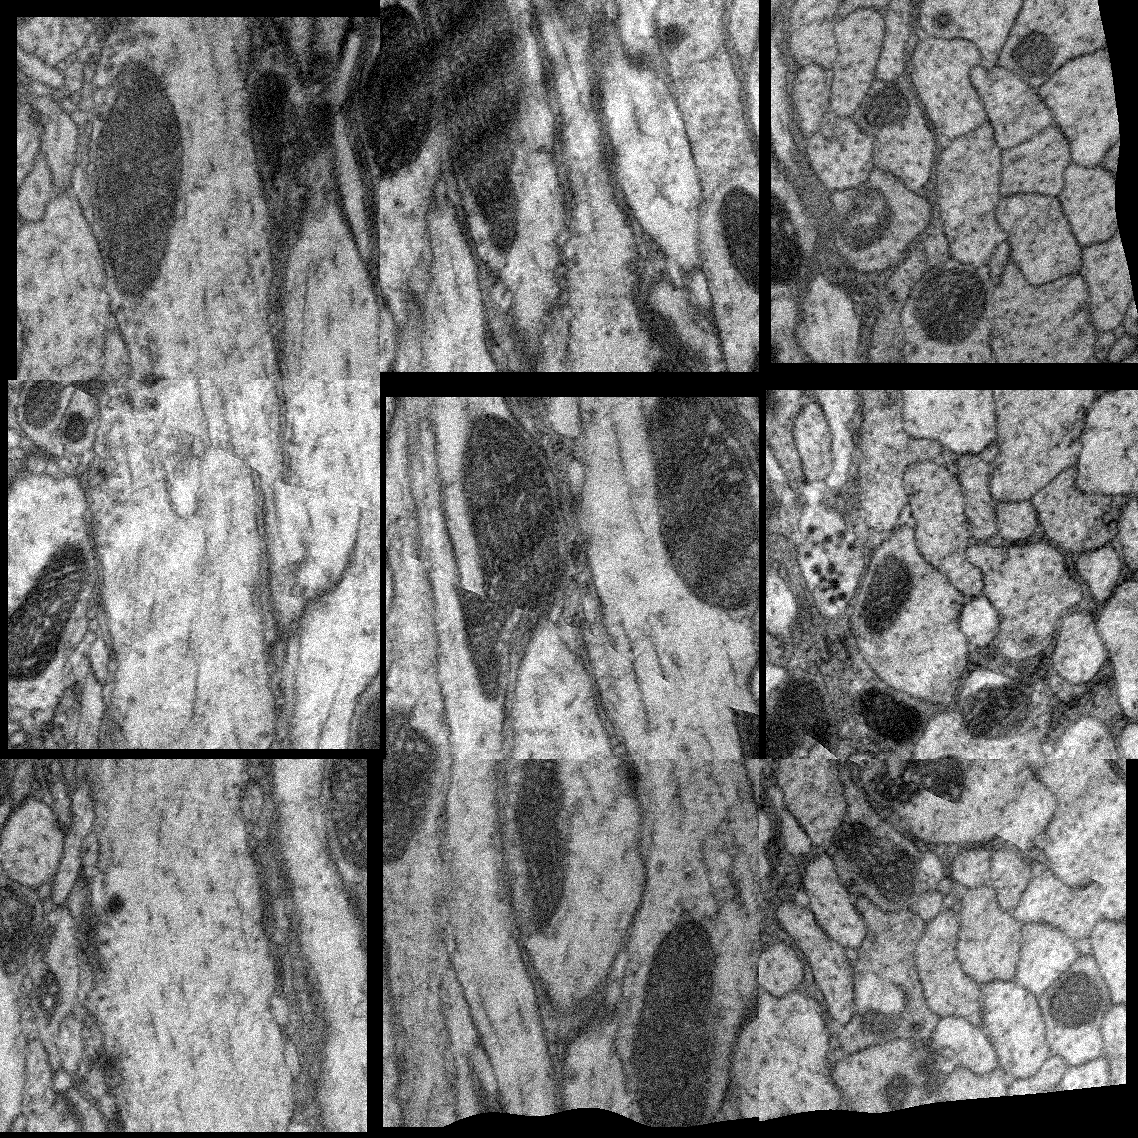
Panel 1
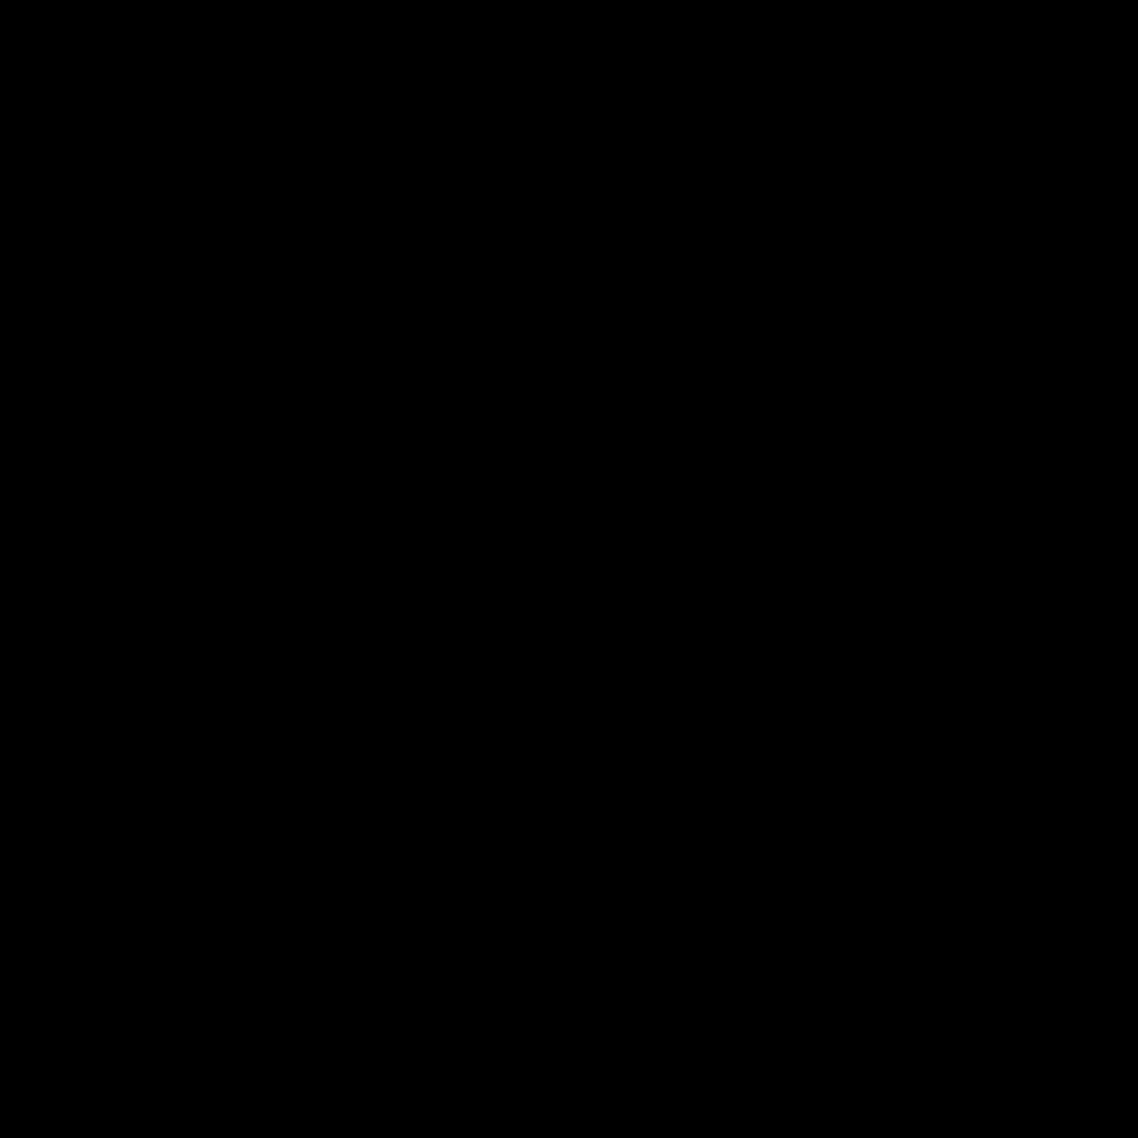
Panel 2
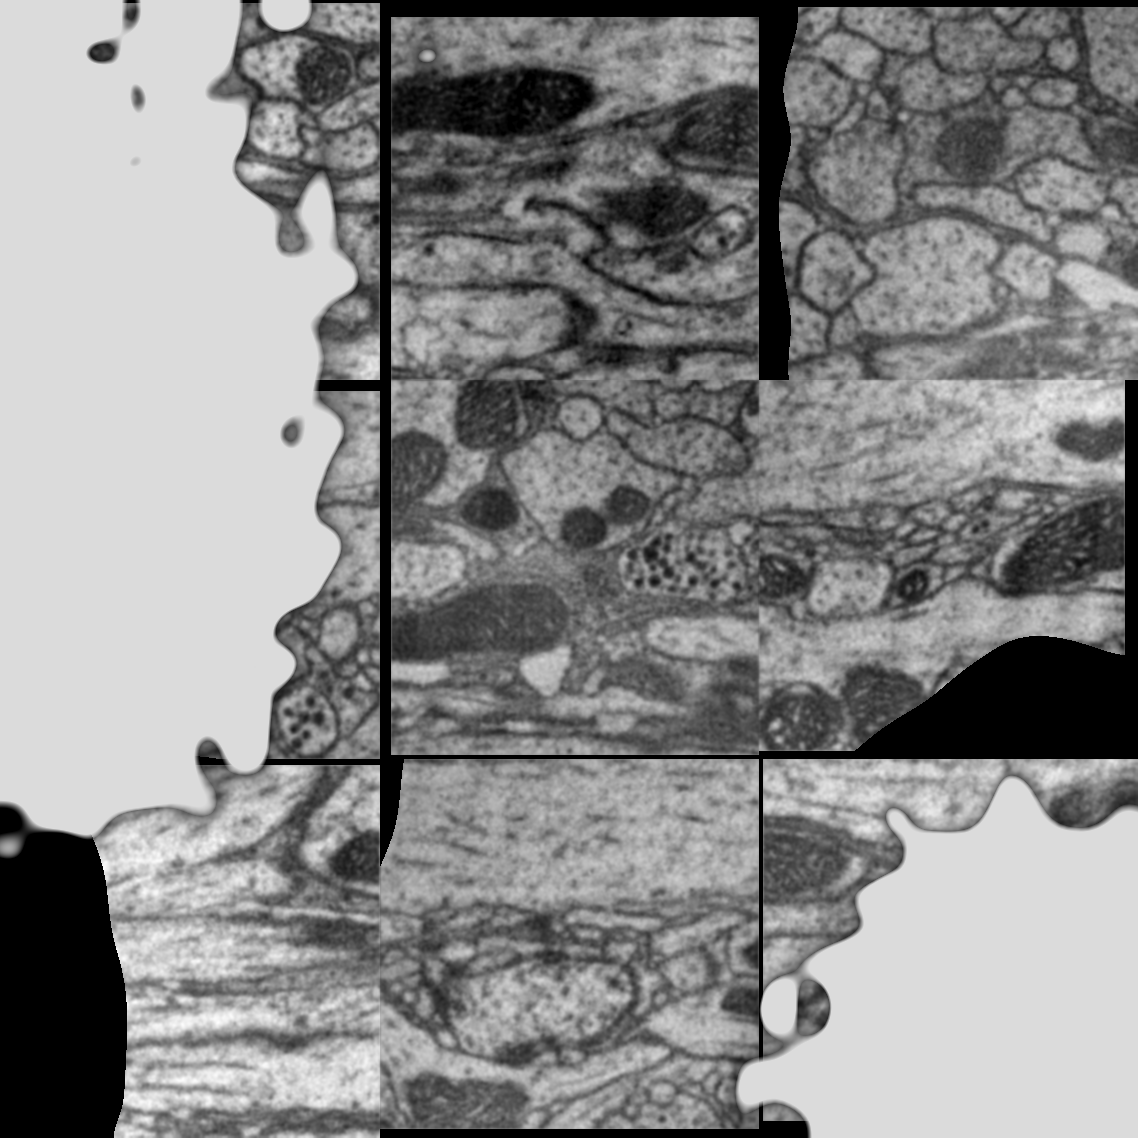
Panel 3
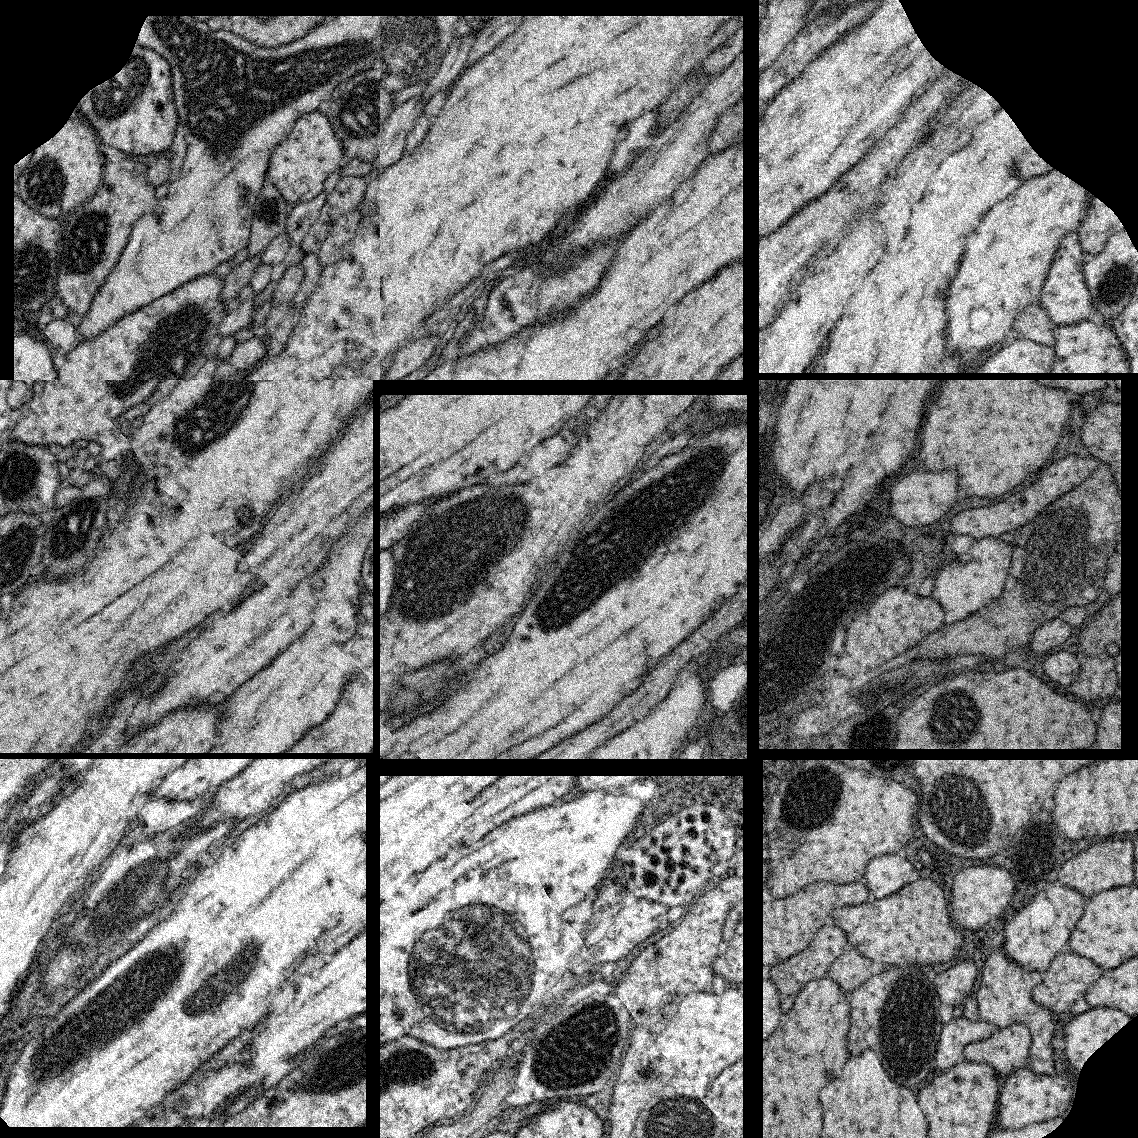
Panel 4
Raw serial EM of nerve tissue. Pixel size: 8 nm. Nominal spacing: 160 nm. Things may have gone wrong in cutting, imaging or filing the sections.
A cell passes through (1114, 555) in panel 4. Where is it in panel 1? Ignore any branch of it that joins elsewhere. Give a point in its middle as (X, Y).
(948, 991)

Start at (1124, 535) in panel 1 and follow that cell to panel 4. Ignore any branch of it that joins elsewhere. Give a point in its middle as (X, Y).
(959, 1032)

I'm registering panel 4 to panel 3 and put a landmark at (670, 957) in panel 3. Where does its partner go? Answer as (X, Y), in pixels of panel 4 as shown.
(433, 27)

